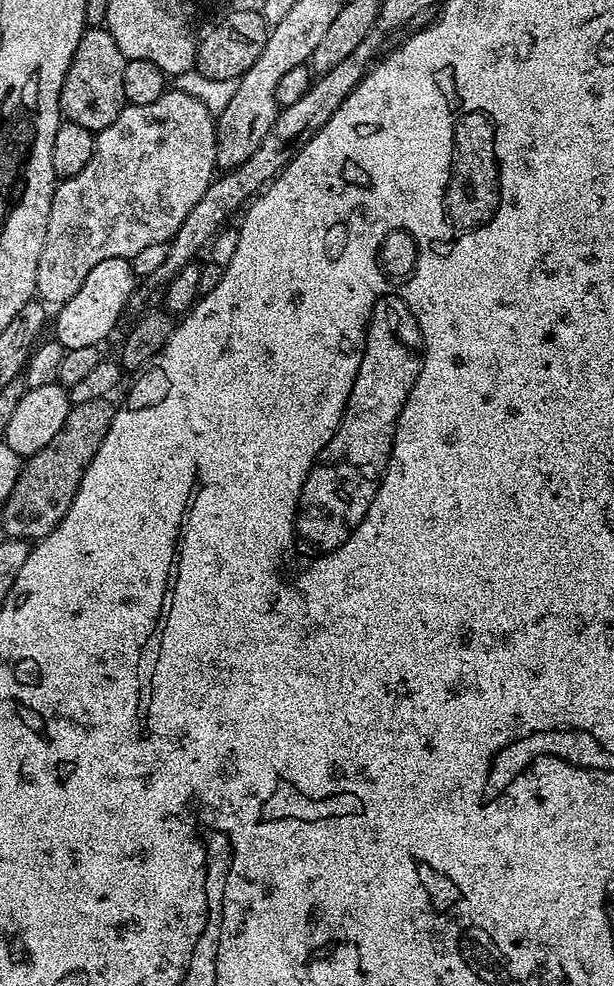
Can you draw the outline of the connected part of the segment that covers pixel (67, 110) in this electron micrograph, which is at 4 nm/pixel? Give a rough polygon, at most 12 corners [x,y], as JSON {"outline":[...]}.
{"outline":[[89,27],[62,82],[64,120],[94,134],[126,107],[128,61]]}

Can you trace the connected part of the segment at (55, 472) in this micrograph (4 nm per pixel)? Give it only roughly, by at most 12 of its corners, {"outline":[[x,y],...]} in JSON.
{"outline":[[73,404],[23,461],[2,505],[5,537],[50,535],[116,413]]}

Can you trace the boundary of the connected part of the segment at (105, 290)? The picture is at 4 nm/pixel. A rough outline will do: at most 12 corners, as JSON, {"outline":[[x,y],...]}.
{"outline":[[106,258],[59,305],[66,350],[103,345],[136,284],[131,260]]}

